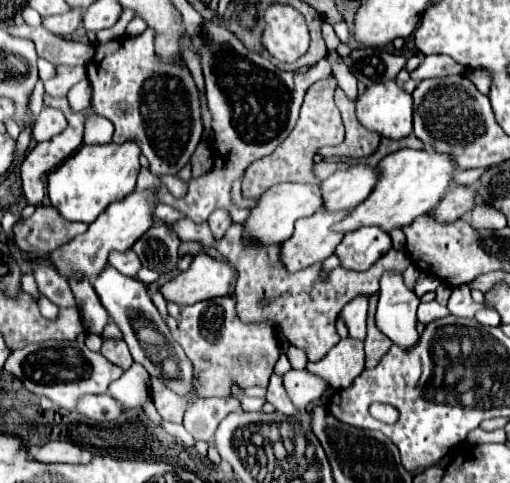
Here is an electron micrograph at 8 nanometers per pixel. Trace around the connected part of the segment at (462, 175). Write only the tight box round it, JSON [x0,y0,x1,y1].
[455,170,483,184]

